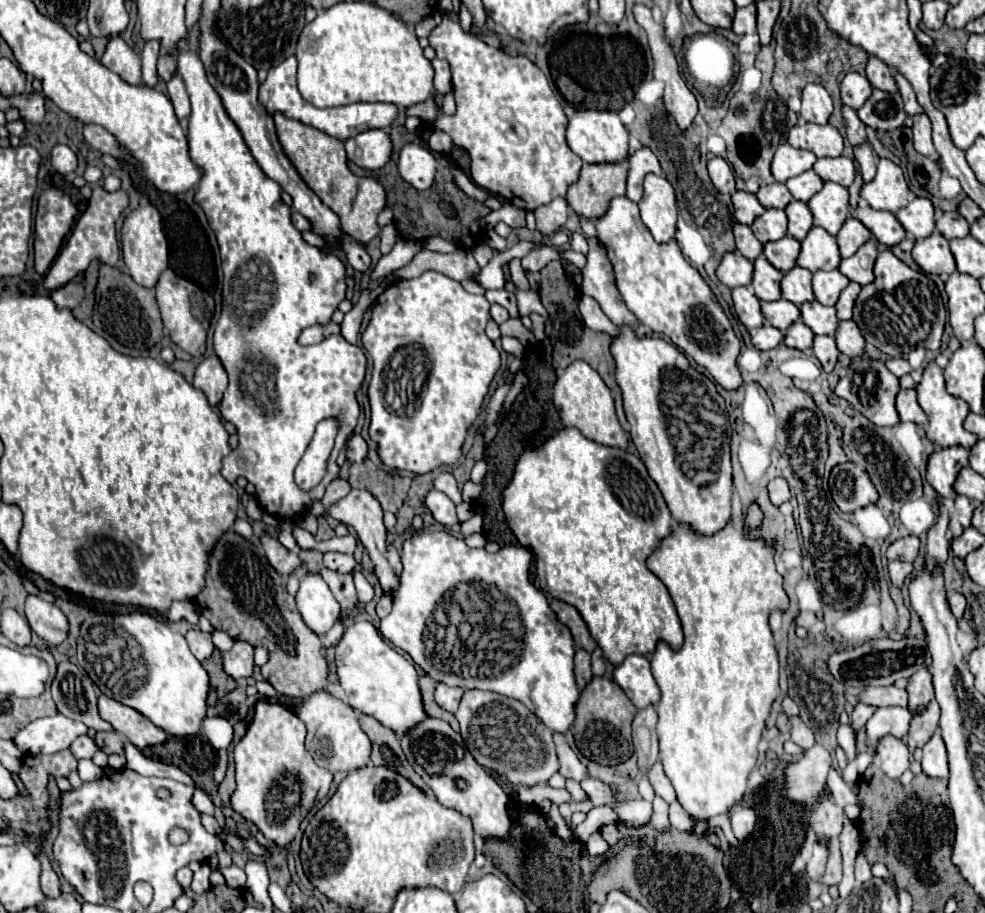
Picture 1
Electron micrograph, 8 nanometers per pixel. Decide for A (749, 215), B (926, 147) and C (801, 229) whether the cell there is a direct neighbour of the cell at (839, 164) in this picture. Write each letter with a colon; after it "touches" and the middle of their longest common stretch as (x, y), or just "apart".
A: apart
B: apart
C: apart

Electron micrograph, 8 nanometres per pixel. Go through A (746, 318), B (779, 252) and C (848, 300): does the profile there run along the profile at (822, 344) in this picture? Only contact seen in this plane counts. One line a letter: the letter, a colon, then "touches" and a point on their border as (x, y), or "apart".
A: apart
B: apart
C: apart

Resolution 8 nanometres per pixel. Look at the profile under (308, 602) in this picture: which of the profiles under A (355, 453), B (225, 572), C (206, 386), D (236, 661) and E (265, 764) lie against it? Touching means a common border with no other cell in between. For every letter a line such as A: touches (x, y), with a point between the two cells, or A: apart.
A: apart
B: touches (303, 619)
C: apart
D: apart
E: apart

